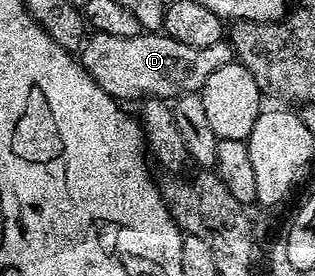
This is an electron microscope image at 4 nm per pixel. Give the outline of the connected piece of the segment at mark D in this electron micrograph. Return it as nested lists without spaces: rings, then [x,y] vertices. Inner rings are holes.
[[[143,31],[128,39],[91,32],[80,50],[80,60],[86,73],[109,97],[126,103],[138,96],[179,99],[186,94],[197,94],[212,71],[235,64],[236,58],[226,39],[212,43],[212,47],[188,47],[188,43],[167,37],[165,32]]]

